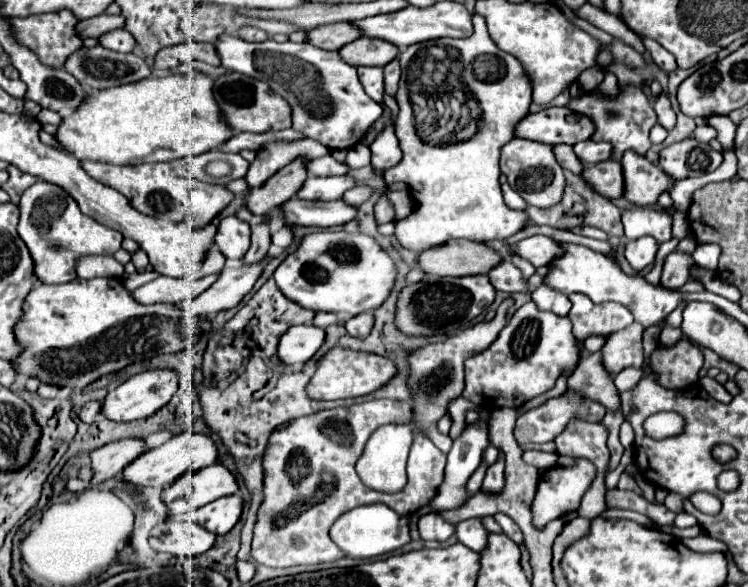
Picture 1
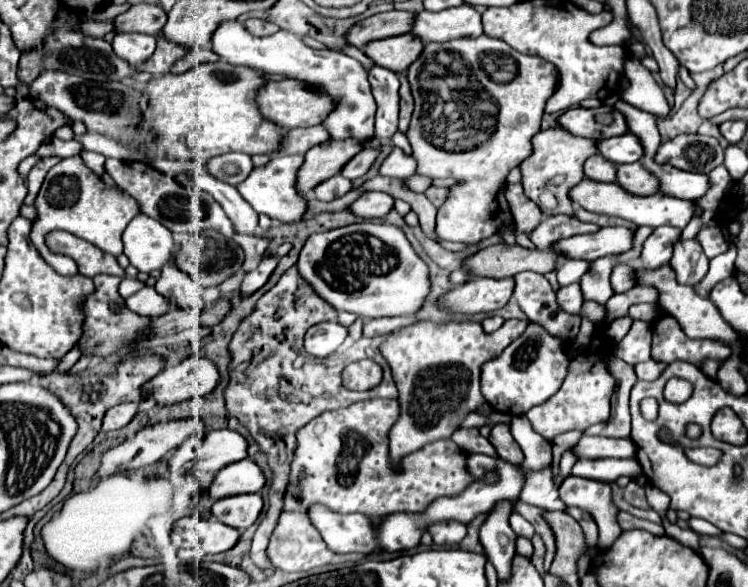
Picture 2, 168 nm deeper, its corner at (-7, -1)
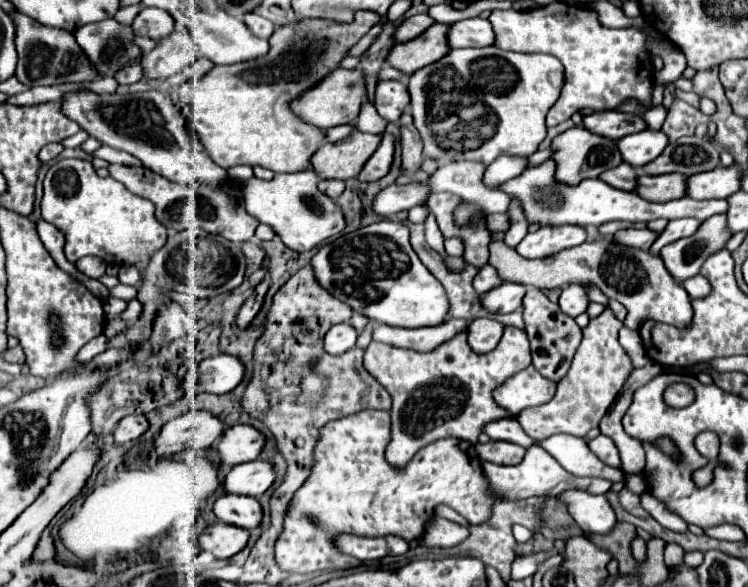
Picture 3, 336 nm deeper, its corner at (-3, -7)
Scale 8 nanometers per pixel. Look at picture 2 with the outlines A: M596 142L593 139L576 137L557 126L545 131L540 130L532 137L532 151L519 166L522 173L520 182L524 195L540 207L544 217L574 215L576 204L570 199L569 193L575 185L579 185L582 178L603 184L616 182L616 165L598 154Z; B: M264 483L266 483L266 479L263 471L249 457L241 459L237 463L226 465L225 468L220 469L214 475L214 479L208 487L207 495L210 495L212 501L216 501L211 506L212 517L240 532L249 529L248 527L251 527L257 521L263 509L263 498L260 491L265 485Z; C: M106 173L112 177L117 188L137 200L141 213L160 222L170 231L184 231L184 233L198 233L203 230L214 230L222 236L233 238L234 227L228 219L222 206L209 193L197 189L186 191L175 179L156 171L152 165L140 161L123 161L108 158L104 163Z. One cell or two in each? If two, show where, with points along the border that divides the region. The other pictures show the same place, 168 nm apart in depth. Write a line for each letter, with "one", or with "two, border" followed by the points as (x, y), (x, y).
A: two, border (597, 154), (591, 155), (582, 164), (583, 177)
B: two, border (259, 493), (234, 494), (220, 497), (216, 501)
C: one

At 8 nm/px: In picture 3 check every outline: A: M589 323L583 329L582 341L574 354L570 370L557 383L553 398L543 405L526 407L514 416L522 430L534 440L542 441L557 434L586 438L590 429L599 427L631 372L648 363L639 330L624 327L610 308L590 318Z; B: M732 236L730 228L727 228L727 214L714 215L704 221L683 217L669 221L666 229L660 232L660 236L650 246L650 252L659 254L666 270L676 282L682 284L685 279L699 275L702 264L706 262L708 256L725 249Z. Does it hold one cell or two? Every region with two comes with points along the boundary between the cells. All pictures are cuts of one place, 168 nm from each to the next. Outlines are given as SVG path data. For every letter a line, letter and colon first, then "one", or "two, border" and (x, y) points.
A: two, border (623, 326), (618, 332), (618, 342), (635, 367)
B: two, border (703, 221), (689, 236), (683, 236), (669, 242), (659, 253)

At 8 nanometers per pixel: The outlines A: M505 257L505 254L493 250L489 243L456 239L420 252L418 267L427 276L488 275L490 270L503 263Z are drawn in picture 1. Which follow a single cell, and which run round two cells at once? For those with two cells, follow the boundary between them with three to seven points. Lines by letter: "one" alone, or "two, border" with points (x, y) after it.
A: one

